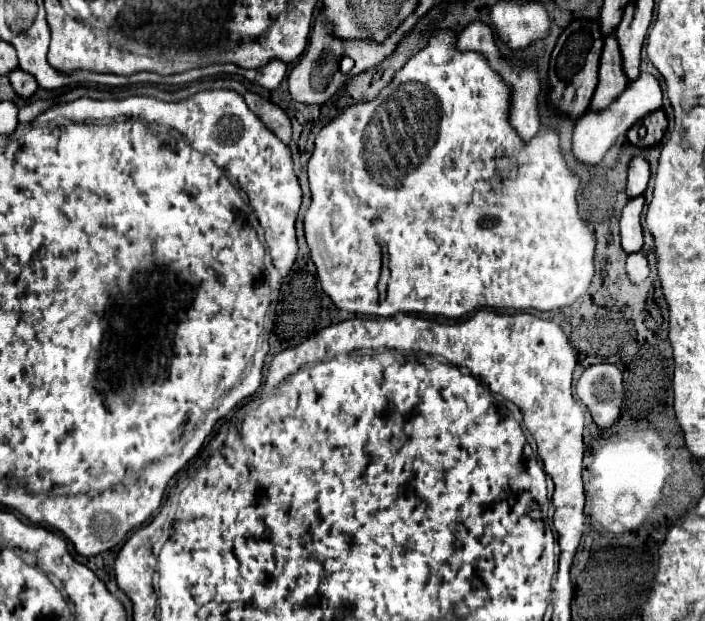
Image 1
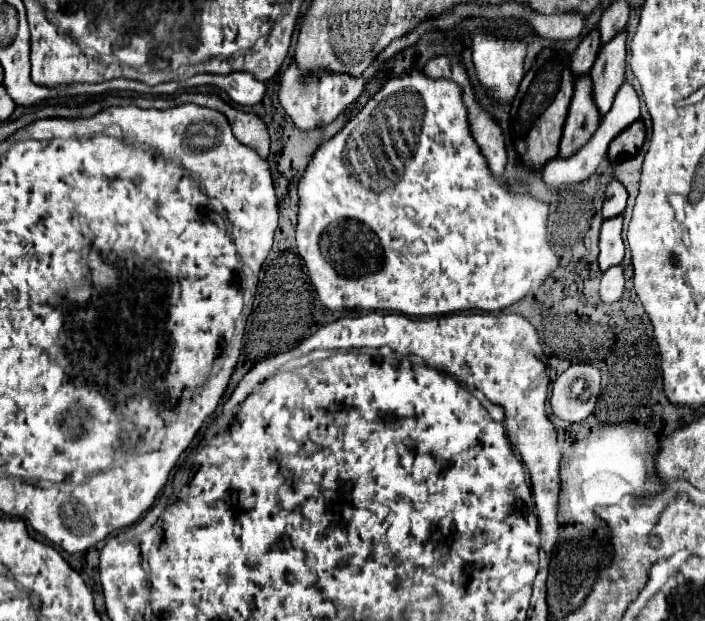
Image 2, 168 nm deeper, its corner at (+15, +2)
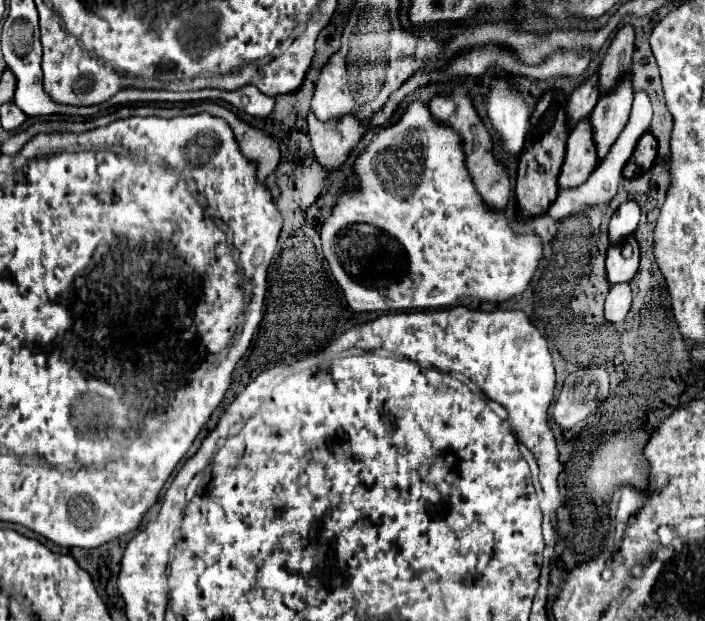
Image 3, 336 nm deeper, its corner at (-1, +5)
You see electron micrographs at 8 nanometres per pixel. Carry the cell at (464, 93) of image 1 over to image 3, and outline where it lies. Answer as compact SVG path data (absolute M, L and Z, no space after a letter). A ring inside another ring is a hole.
M420 102L412 104L406 110L406 114L400 120L410 118L410 122L396 122L394 126L378 132L376 138L372 140L370 148L360 154L360 158L354 164L354 180L352 180L352 184L358 186L360 190L354 192L354 194L342 194L338 198L338 204L332 210L332 216L322 226L322 250L324 250L324 256L326 256L328 264L330 264L330 270L332 270L334 278L342 286L344 296L346 296L350 308L356 310L356 312L436 310L436 308L444 308L444 306L454 304L460 296L472 296L472 298L482 298L482 300L490 300L490 302L502 302L502 300L508 300L508 298L524 292L528 282L530 282L530 278L532 278L532 274L536 272L538 260L542 256L542 242L540 242L540 238L538 236L516 236L508 228L508 224L504 220L504 212L492 212L482 202L482 198L476 192L476 188L472 184L472 178L470 178L470 174L466 170L466 160L464 160L464 152L462 152L462 138L458 136L456 130L446 128L442 124L436 124L432 120L428 108L422 106Z

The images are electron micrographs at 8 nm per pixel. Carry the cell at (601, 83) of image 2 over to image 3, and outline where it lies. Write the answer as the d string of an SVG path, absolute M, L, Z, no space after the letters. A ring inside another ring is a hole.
M624 78L608 96L600 98L596 108L590 114L590 124L592 124L592 136L596 144L596 154L598 162L602 162L608 154L608 148L616 142L620 132L624 130L628 116L630 116L630 106L632 106L632 78Z

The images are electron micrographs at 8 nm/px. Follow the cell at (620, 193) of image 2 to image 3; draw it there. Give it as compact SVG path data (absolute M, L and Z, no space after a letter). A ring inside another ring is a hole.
M632 200L624 202L614 212L614 216L610 220L610 226L608 226L608 240L610 240L610 244L622 244L622 242L626 242L636 232L638 220L640 220L640 208L638 208L638 204L632 202Z

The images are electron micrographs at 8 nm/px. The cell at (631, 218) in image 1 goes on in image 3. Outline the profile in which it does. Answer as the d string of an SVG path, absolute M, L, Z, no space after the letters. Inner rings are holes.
M628 238L628 244L632 246L632 256L624 258L620 252L620 246L610 246L608 256L606 256L606 278L610 286L620 284L620 282L630 282L638 270L640 254L638 254L638 244L634 238Z

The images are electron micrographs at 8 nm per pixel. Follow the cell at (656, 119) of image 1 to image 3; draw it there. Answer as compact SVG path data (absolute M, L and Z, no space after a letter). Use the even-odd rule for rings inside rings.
M644 132L632 158L628 160L628 164L624 166L624 178L636 178L644 172L650 170L652 162L656 160L656 150L658 150L658 142L650 132Z

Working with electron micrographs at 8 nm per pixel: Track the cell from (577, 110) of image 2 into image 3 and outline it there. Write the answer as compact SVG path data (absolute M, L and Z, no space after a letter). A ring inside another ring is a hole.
M588 120L580 122L568 136L566 142L566 158L560 170L560 190L580 186L586 182L588 174L596 168L596 144L592 140L592 126Z

